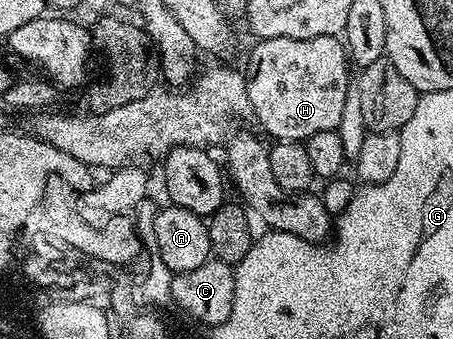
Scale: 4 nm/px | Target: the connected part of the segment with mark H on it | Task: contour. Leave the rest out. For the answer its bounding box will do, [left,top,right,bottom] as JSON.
[246,35,350,141]

